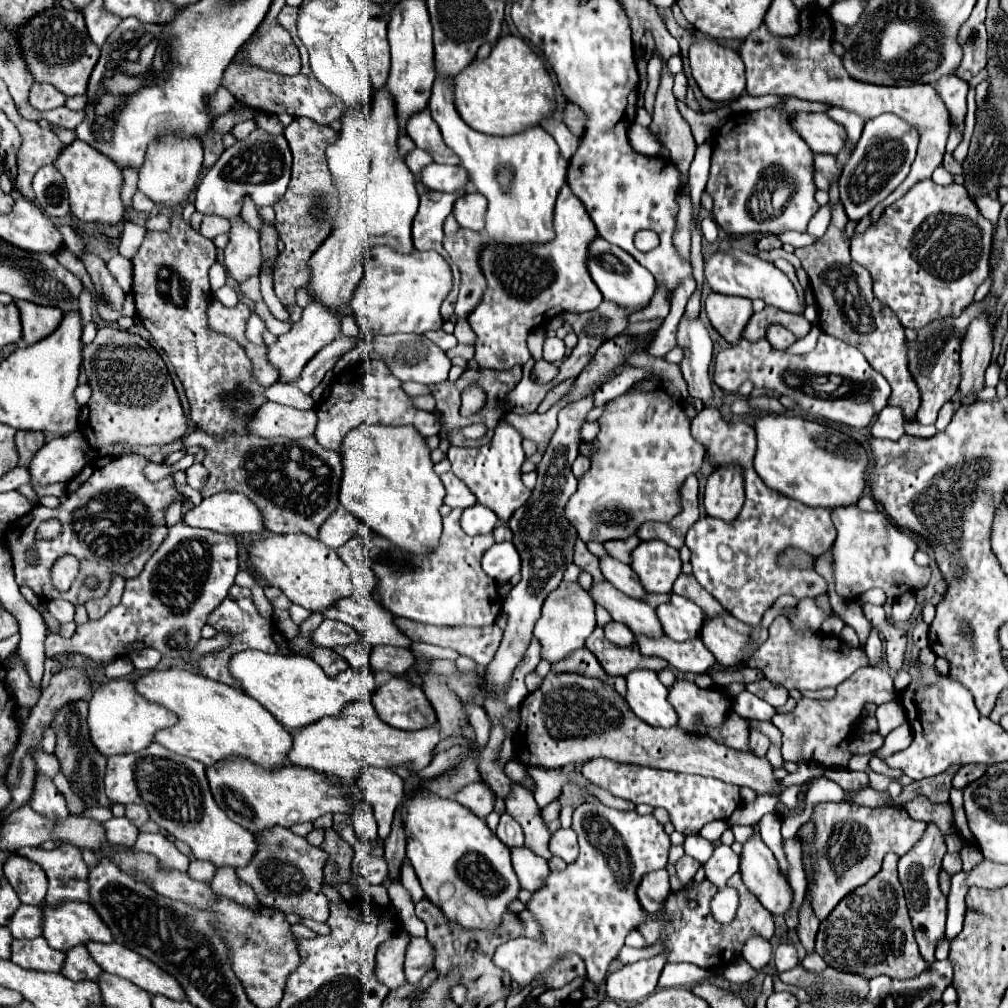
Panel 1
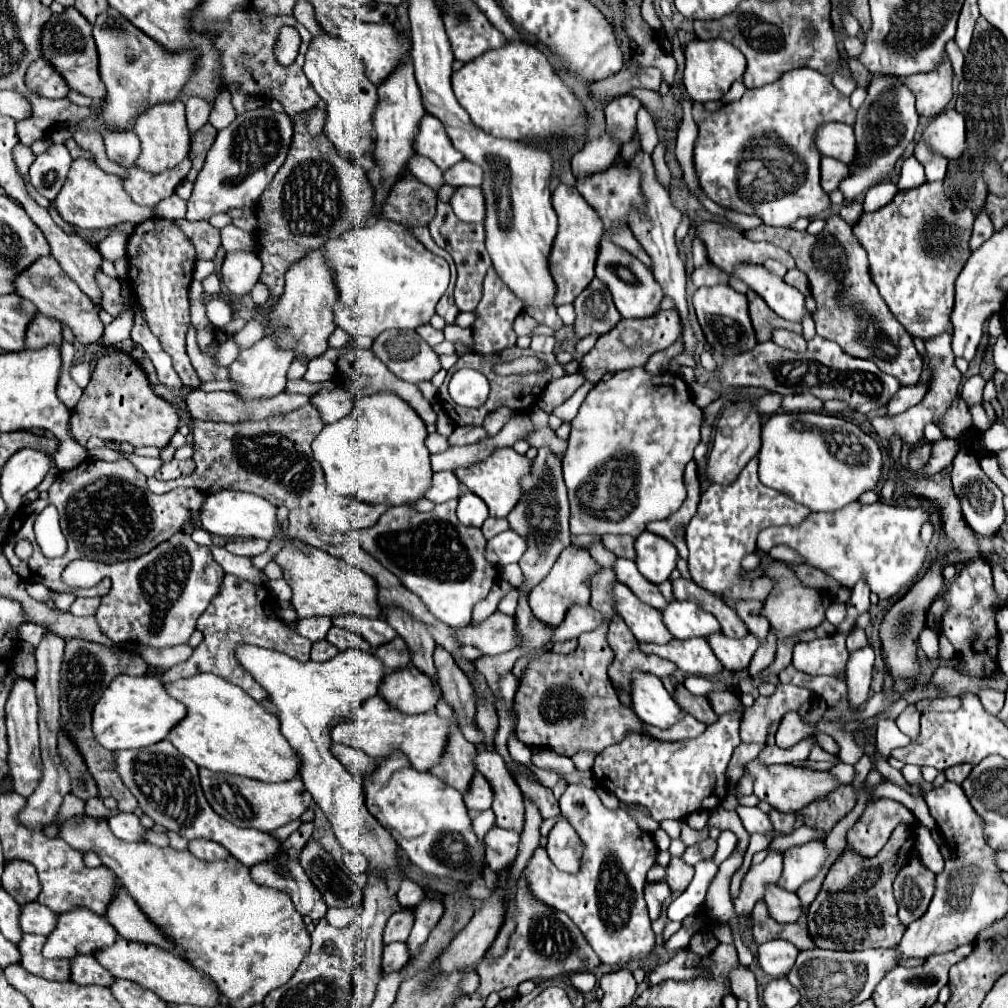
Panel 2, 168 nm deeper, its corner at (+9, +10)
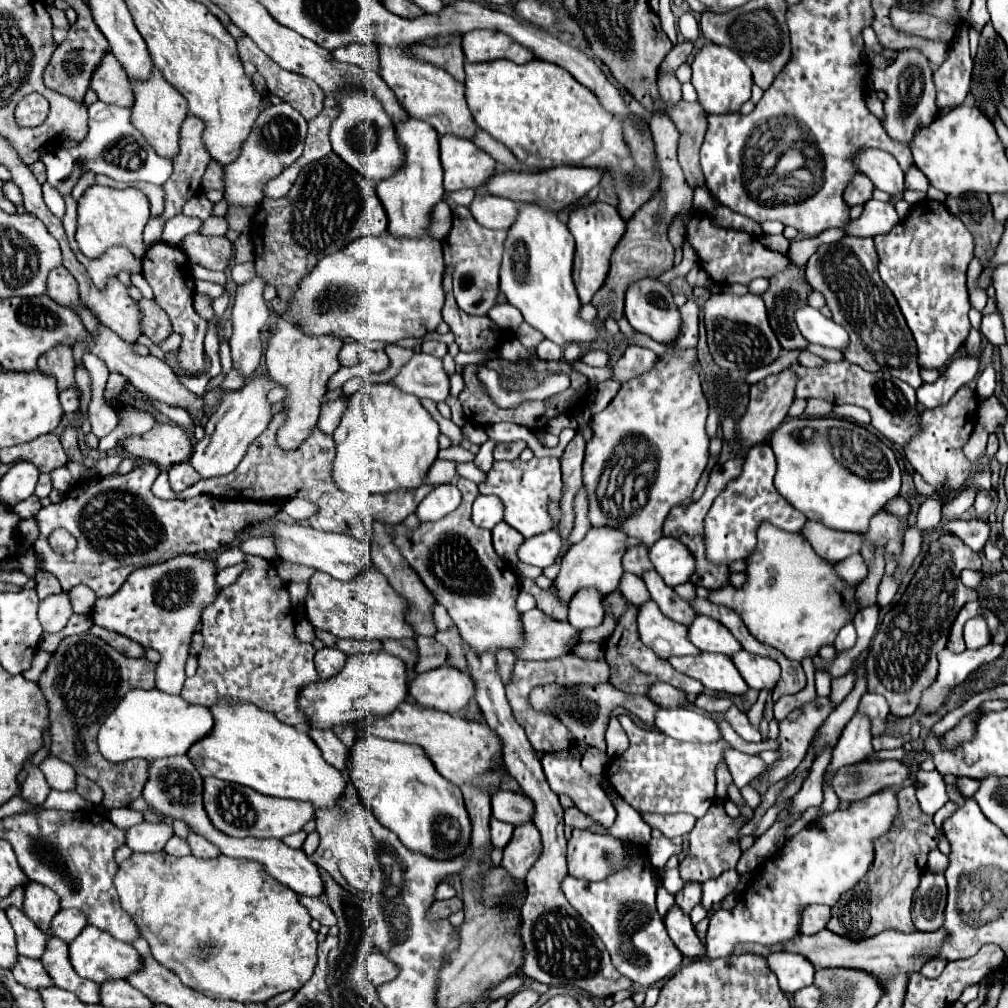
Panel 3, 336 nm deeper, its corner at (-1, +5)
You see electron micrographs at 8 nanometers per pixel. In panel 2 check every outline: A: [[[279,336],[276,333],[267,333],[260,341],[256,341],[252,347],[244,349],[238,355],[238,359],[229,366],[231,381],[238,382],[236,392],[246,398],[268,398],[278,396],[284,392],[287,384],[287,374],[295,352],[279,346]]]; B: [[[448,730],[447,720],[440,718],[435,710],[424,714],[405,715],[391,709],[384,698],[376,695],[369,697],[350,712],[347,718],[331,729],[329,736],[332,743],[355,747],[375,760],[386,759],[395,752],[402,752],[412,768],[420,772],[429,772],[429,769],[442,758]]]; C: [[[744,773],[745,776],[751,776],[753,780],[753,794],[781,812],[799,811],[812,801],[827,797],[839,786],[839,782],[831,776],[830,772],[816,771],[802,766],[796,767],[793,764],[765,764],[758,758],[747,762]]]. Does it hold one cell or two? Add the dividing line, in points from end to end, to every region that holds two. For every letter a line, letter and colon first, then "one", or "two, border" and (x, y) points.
A: one
B: one
C: one

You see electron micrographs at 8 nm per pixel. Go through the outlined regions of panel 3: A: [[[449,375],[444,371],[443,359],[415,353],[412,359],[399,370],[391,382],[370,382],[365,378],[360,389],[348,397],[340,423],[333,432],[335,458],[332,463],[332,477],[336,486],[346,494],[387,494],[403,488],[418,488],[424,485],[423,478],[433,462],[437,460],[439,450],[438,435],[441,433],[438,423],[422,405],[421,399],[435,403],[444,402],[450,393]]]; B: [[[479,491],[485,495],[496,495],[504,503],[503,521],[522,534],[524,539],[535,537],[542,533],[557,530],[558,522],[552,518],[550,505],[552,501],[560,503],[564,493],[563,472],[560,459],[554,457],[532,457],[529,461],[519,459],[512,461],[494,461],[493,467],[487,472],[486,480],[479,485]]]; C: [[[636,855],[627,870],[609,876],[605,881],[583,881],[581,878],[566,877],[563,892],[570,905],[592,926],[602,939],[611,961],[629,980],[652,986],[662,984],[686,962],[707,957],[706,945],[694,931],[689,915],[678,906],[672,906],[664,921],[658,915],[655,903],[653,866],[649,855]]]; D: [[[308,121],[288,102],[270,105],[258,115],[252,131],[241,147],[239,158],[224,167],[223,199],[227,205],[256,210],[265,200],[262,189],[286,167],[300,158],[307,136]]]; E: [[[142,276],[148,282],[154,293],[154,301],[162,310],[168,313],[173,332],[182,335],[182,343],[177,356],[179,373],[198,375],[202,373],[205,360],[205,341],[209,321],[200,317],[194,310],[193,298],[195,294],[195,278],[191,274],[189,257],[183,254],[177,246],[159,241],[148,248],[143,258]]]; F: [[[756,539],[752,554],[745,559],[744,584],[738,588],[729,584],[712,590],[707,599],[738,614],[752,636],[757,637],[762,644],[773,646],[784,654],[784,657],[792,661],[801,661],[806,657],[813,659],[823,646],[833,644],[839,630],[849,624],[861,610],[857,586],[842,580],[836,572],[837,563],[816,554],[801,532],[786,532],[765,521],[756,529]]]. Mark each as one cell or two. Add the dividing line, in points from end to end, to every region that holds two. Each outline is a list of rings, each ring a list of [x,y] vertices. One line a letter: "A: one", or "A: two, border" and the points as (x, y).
A: two, border (390, 383), (405, 392), (420, 399)
B: one
C: two, border (664, 921), (663, 924), (669, 938), (682, 954), (684, 960)
D: one
E: one
F: one

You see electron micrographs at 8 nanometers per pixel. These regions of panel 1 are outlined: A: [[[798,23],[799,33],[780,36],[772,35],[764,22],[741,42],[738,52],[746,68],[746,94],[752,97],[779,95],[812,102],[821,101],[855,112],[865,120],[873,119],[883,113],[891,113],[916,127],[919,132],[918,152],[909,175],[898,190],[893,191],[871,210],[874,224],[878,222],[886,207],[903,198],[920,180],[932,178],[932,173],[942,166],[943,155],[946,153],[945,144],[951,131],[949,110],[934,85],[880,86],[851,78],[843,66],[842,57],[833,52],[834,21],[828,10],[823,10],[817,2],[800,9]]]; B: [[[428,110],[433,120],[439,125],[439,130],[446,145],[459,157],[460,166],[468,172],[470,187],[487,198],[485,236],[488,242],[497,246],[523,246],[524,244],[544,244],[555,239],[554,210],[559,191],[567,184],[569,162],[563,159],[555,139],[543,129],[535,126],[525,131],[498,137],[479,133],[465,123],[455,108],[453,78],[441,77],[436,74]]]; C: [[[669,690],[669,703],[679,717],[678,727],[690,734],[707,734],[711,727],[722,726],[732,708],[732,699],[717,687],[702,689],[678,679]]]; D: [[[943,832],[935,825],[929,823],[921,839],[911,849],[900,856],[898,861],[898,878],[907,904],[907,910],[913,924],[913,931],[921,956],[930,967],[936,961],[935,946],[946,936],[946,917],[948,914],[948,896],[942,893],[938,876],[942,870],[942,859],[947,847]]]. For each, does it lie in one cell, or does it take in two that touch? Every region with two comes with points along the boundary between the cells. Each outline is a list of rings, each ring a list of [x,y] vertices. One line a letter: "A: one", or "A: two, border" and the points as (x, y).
A: one
B: one
C: one
D: one

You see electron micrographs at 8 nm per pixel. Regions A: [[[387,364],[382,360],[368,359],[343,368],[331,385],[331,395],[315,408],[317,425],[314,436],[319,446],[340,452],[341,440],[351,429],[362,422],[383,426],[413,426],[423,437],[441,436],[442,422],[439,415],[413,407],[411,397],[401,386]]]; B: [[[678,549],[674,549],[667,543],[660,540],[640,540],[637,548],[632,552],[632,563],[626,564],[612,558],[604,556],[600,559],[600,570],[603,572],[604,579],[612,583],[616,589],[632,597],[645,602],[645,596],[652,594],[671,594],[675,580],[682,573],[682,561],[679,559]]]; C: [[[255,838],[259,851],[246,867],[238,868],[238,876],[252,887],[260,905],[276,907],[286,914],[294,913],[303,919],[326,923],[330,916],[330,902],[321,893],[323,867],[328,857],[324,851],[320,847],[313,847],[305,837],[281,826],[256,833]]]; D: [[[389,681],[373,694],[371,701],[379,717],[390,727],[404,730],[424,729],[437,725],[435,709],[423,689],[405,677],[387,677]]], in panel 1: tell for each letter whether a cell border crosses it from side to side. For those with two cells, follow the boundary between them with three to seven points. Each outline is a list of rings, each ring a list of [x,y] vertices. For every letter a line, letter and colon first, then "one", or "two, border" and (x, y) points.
A: one
B: two, border (630, 564), (640, 584), (648, 592)
C: one
D: one

